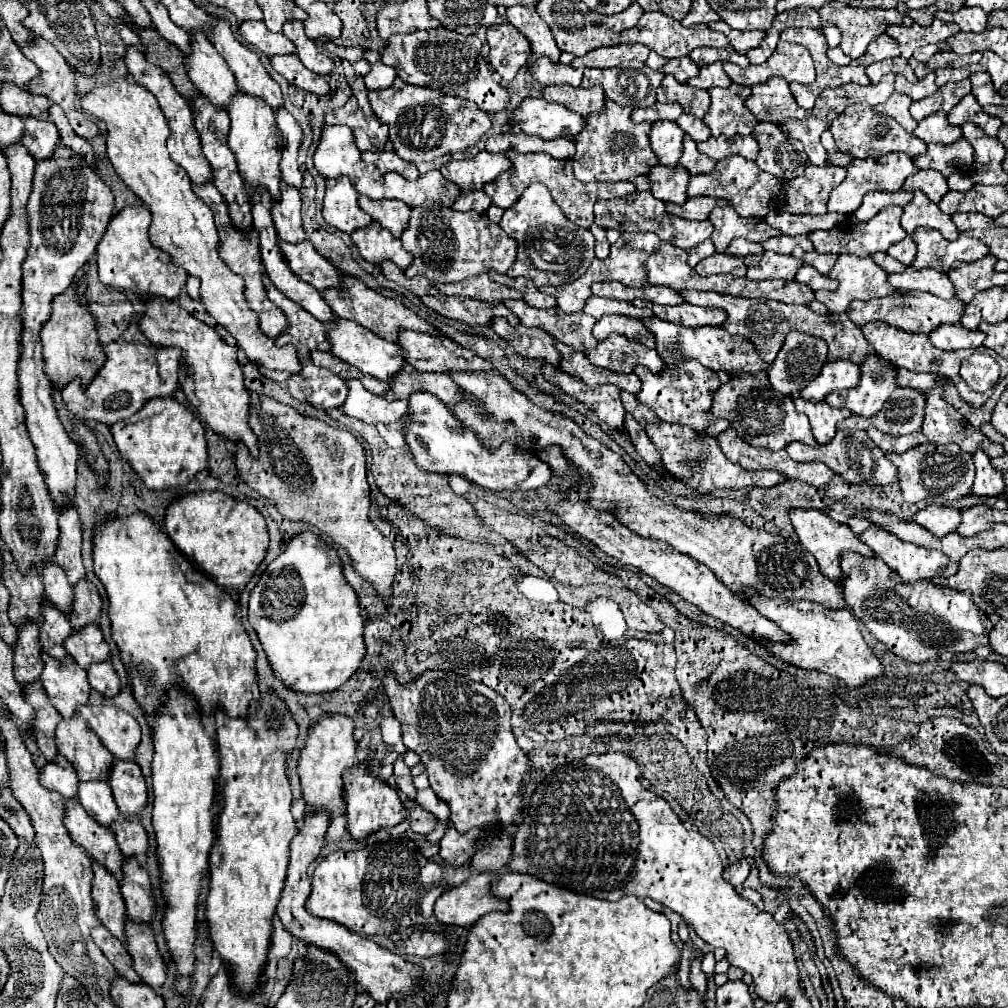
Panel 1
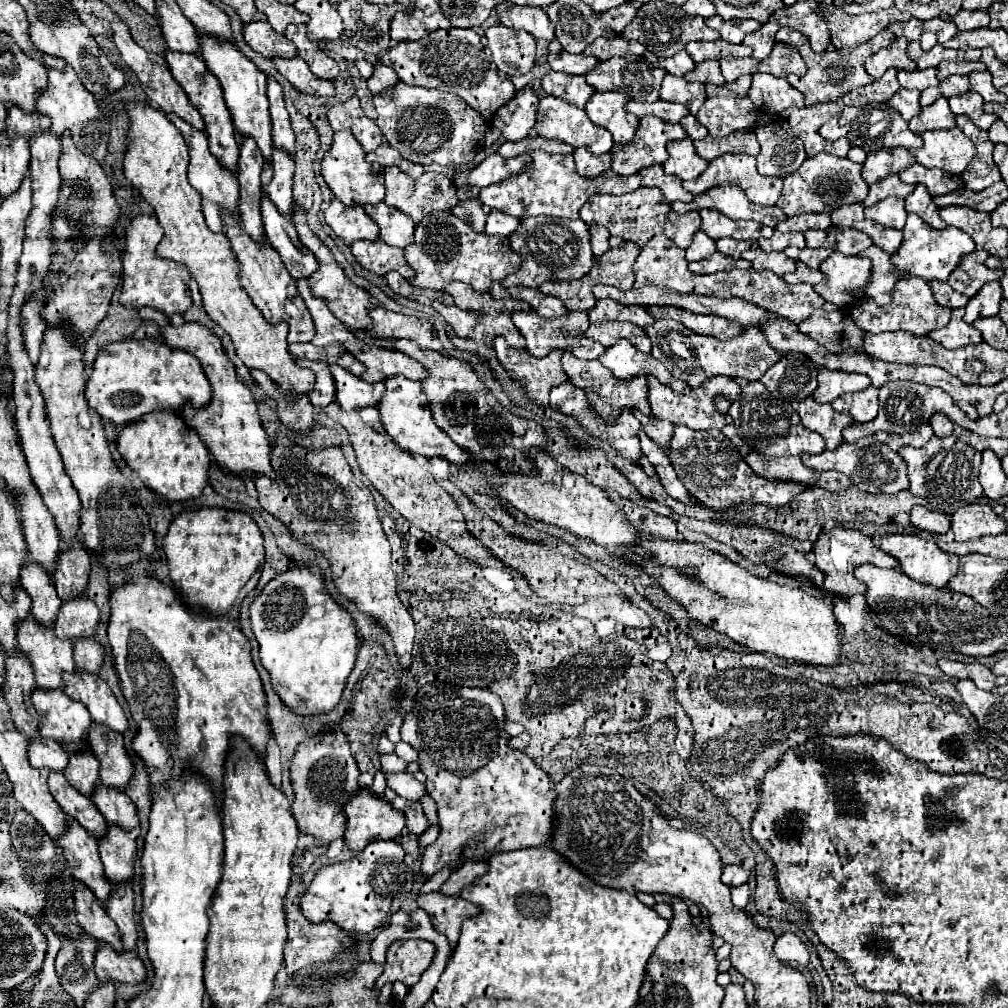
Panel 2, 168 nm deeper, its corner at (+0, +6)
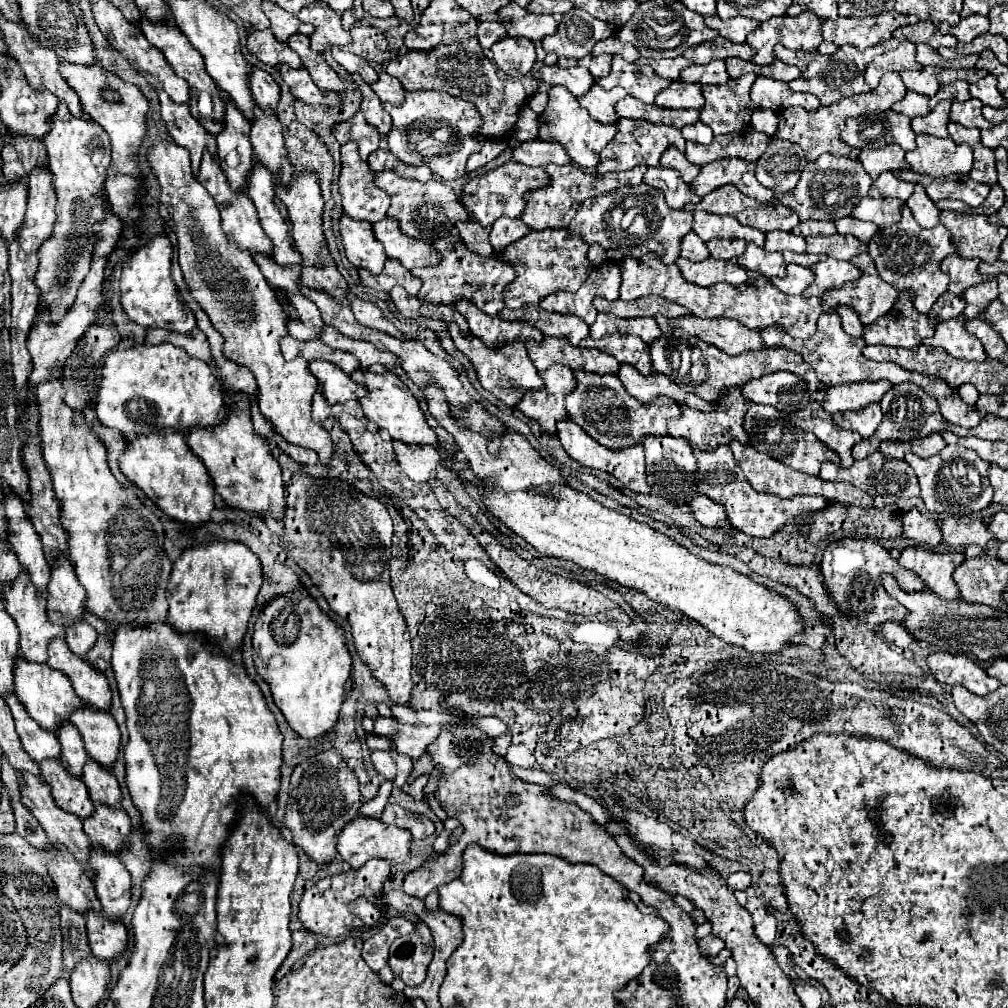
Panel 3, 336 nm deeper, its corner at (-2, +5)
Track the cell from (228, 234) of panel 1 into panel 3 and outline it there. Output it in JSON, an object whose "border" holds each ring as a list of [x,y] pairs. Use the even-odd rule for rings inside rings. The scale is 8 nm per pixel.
{"border":[[[159,92],[161,102],[161,118],[167,124],[169,136],[183,148],[191,152],[193,160],[193,176],[199,174],[199,164],[205,152],[209,152],[213,158],[217,158],[217,142],[215,136],[207,134],[207,130],[201,126],[197,118],[191,116],[187,104],[175,104],[167,92]]]}

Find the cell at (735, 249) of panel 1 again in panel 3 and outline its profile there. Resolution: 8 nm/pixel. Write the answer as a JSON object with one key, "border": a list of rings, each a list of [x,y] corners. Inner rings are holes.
{"border":[[[709,240],[707,248],[713,258],[719,260],[733,260],[745,252],[747,242],[743,240]]]}

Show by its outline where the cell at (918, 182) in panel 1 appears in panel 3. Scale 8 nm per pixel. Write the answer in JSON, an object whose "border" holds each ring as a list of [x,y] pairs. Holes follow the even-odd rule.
{"border":[[[899,170],[895,174],[901,180],[921,184],[933,202],[937,202],[941,198],[955,198],[955,200],[963,200],[965,204],[979,206],[979,204],[983,204],[983,200],[989,194],[989,186],[983,186],[983,184],[971,180],[969,174],[931,176],[931,174],[921,174],[915,170]]]}

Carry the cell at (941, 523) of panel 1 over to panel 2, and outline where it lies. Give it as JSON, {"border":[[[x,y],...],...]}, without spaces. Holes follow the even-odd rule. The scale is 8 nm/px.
{"border":[[[921,505],[913,507],[911,511],[911,525],[919,531],[935,531],[935,533],[947,533],[951,523],[949,523],[949,517],[943,515],[943,513],[935,513],[935,511],[929,511]]]}

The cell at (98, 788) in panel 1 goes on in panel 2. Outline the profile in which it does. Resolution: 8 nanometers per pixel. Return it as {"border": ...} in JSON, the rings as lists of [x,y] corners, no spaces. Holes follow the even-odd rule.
{"border":[[[85,751],[85,755],[71,755],[63,775],[77,791],[91,797],[95,783],[99,781],[99,763],[91,751]]]}

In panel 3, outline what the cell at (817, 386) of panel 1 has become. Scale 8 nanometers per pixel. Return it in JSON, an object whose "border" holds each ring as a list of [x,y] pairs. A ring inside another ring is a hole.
{"border":[[[889,380],[879,382],[859,382],[859,384],[839,384],[839,386],[827,386],[823,408],[833,414],[839,410],[857,410],[871,402],[879,402],[883,392],[891,388]]]}

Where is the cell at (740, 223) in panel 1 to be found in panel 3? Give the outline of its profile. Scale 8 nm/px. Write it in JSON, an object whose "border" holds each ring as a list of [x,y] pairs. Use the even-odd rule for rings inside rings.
{"border":[[[695,212],[693,232],[703,242],[709,242],[713,238],[741,238],[757,246],[765,244],[765,234],[761,230],[743,226],[731,216],[721,216],[721,214],[711,214],[711,212]]]}

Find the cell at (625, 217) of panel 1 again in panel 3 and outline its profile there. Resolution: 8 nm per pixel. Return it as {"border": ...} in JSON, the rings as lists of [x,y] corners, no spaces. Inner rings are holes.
{"border":[[[639,184],[631,188],[619,188],[619,192],[609,192],[607,196],[597,196],[585,200],[571,220],[569,230],[583,238],[587,244],[601,244],[603,248],[617,248],[625,256],[641,258],[647,252],[657,252],[657,256],[671,264],[679,258],[681,240],[693,226],[693,212],[675,210],[665,204],[659,190]]]}

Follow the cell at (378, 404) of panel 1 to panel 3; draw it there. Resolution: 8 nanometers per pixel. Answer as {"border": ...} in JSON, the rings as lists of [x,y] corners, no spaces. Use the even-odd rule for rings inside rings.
{"border":[[[313,360],[309,362],[309,368],[317,376],[323,396],[329,400],[329,404],[345,404],[349,400],[359,400],[367,394],[367,388],[363,384],[353,382],[349,374],[345,374],[327,360]]]}

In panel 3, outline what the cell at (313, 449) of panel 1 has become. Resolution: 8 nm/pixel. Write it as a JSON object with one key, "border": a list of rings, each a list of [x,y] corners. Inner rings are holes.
{"border":[[[297,472],[291,476],[291,482],[287,482],[285,486],[285,496],[287,496],[287,508],[283,516],[283,528],[285,528],[285,536],[281,538],[283,550],[311,576],[313,584],[327,598],[331,610],[335,610],[339,616],[351,622],[353,640],[361,660],[367,662],[373,674],[385,684],[391,700],[399,704],[407,704],[413,688],[411,636],[389,582],[393,522],[387,508],[379,500],[359,492],[349,482],[343,482],[339,478],[313,478],[305,472]]]}

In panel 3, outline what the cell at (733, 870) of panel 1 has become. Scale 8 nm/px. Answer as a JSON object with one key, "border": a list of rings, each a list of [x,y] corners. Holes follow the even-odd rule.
{"border":[[[735,872],[727,878],[727,886],[733,890],[745,890],[751,884],[751,874],[749,872]]]}

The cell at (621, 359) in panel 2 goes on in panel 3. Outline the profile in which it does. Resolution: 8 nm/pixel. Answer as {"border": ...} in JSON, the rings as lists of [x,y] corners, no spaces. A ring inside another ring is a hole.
{"border":[[[621,364],[621,368],[619,368],[619,380],[623,382],[625,390],[631,396],[635,396],[637,400],[641,400],[641,402],[651,400],[657,394],[663,394],[663,396],[671,396],[675,402],[687,404],[689,408],[695,408],[695,410],[709,412],[709,410],[715,408],[715,404],[705,402],[699,396],[685,394],[671,378],[667,378],[663,374],[657,374],[657,372],[653,372],[649,376],[643,376],[635,368],[631,368],[631,364]]]}

